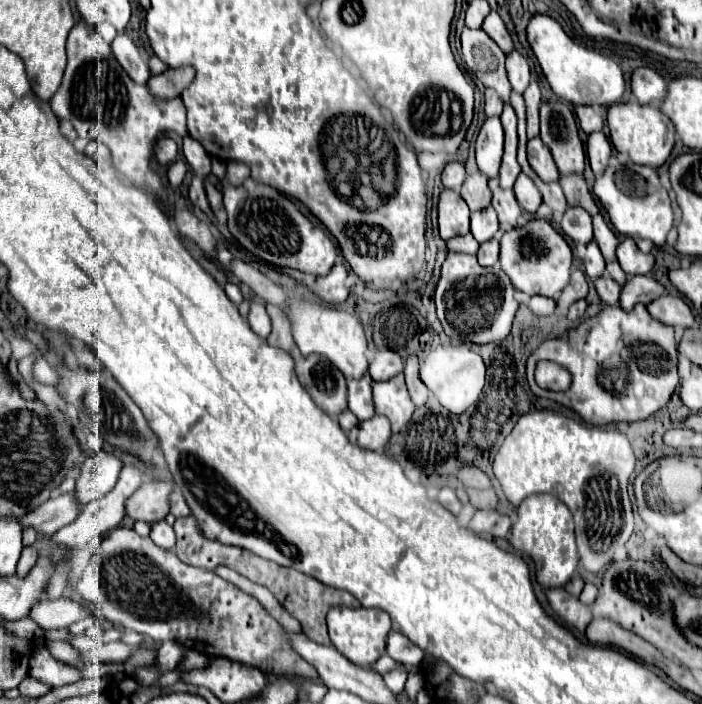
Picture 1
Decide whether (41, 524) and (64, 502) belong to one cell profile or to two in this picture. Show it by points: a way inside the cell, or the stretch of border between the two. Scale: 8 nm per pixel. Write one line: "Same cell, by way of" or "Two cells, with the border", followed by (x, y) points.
Same cell, by way of (52, 524)

